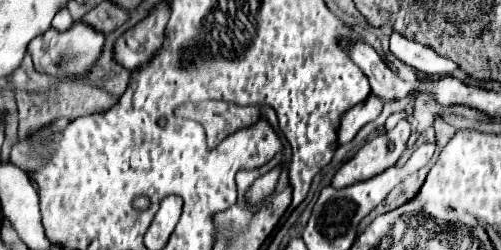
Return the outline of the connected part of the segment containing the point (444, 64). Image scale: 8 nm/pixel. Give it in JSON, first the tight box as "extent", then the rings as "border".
{"extent":[391,33,457,75],"border":[[[399,33],[391,35],[391,53],[403,63],[415,67],[419,73],[425,73],[425,75],[449,75],[457,69],[457,65],[451,59],[441,57],[431,47],[413,43],[401,37]]]}

